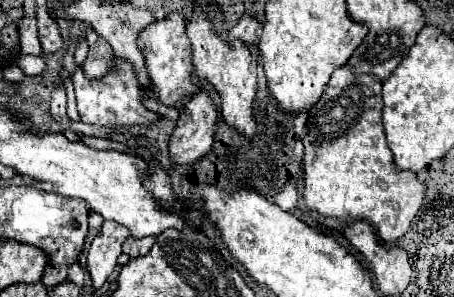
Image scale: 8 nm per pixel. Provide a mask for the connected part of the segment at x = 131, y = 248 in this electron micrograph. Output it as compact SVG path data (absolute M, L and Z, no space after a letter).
M128 238L124 242L124 252L130 256L130 258L136 258L136 256L144 256L150 252L152 244L154 244L156 238Z

